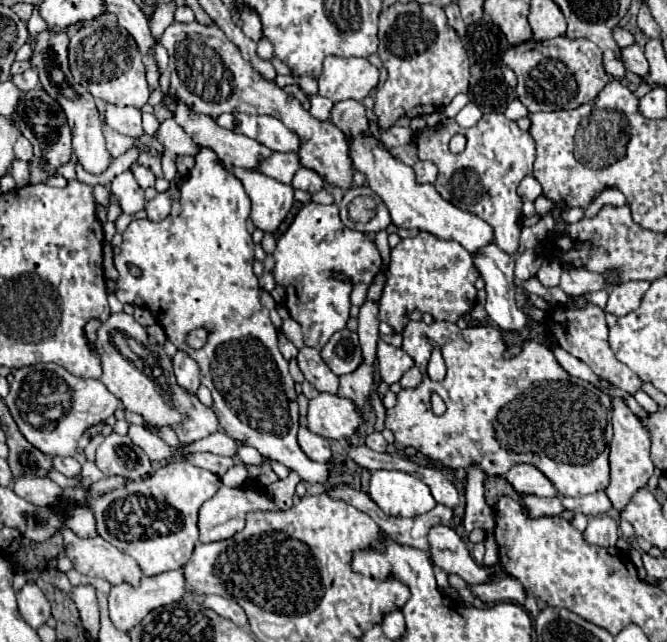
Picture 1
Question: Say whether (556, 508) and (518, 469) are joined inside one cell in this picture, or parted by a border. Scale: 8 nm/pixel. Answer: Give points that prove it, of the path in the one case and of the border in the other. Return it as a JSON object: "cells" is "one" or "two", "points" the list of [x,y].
{"cells":"two","points":[[522,495],[534,494],[535,496],[540,497],[555,497],[556,495],[558,495]]}

